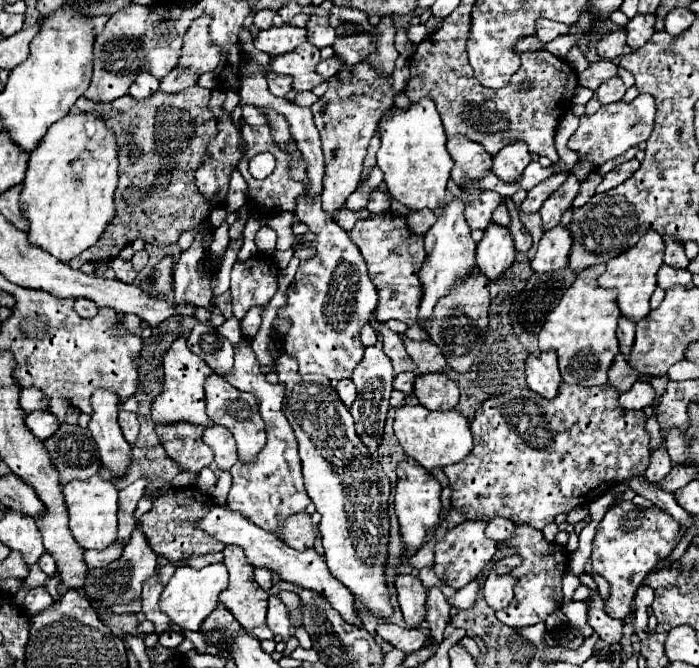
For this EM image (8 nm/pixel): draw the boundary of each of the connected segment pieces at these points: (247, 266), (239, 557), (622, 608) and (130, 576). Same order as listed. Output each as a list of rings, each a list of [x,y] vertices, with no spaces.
[[[266,255],[236,261],[232,267],[232,309],[242,319],[250,307],[266,307],[278,291],[278,265]]]
[[[226,545],[224,553],[224,565],[228,567],[230,573],[230,585],[226,591],[220,595],[220,603],[232,611],[232,615],[238,619],[238,623],[256,639],[274,639],[274,633],[266,625],[266,605],[268,605],[268,593],[258,587],[254,581],[254,567],[246,563],[246,555],[242,555],[240,547],[230,547]]]
[[[620,501],[618,505],[614,505],[614,509],[608,509],[596,529],[596,539],[592,543],[592,565],[594,571],[610,583],[610,593],[604,609],[612,619],[622,621],[632,613],[632,599],[636,597],[636,589],[642,585],[646,573],[654,569],[658,561],[666,559],[674,551],[678,541],[680,523],[658,507],[638,507],[630,511],[630,503]]]
[[[136,527],[136,531],[132,533],[126,549],[124,549],[124,555],[110,563],[108,567],[102,567],[102,569],[90,569],[90,575],[88,575],[88,585],[86,585],[86,593],[90,597],[94,597],[94,601],[100,601],[106,603],[106,605],[122,605],[122,603],[130,603],[134,599],[140,599],[140,593],[142,593],[142,585],[148,577],[152,577],[156,573],[156,565],[158,565],[158,555],[154,555],[154,551],[150,551],[150,545],[146,543],[146,537],[142,535],[142,529]]]

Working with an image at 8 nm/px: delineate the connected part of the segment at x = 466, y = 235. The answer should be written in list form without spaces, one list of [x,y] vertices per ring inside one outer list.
[[[454,197],[446,207],[442,217],[438,217],[438,221],[428,229],[426,233],[426,261],[424,267],[420,271],[420,281],[424,285],[424,293],[422,293],[422,303],[420,303],[420,313],[418,313],[418,323],[426,321],[432,311],[434,305],[440,297],[448,295],[448,291],[452,287],[456,287],[474,267],[474,255],[476,255],[476,243],[470,237],[470,227],[464,221],[464,207],[468,205],[468,199],[460,199]]]

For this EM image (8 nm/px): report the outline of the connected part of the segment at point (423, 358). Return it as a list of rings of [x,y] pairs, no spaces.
[[[404,337],[404,347],[412,361],[418,365],[420,373],[442,373],[446,367],[446,359],[442,351],[438,351],[438,345],[430,343],[430,339],[414,341],[410,337]]]

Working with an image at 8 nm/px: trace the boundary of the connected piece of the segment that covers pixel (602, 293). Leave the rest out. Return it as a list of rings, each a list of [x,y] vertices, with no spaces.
[[[604,265],[584,269],[574,285],[564,293],[558,307],[552,309],[540,331],[540,351],[554,349],[558,353],[562,379],[570,385],[590,387],[608,383],[608,371],[620,351],[616,339],[616,325],[620,319],[620,309],[616,303],[618,295],[616,291],[606,291],[596,283],[604,271]]]

